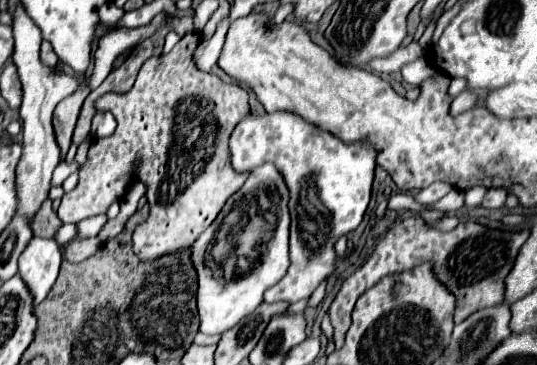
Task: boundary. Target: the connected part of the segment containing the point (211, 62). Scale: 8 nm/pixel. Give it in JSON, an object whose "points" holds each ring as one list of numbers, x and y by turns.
{"points":[[223,18,217,28,215,28,215,34,211,38,203,38,197,46,197,50,193,52,193,64,197,66,197,70,203,70,203,72,209,72,213,66,215,66,215,58,219,58,219,50,223,46,223,36,227,32,227,26,229,26,229,18]]}

